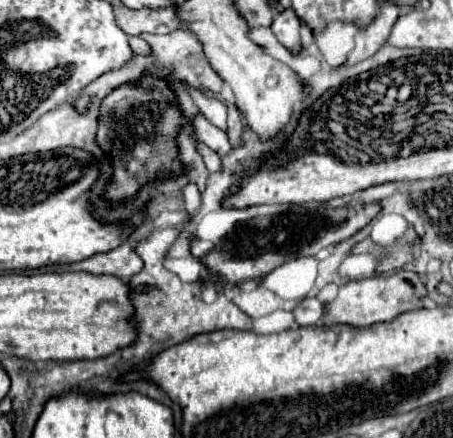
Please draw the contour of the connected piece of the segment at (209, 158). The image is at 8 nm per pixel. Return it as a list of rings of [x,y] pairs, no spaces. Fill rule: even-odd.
[[[196,142],[196,150],[202,154],[208,172],[216,172],[216,170],[220,170],[220,158],[218,158],[216,152],[212,152],[212,150],[210,150],[206,144],[202,144],[202,142]]]

